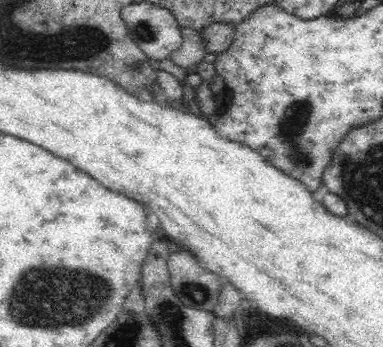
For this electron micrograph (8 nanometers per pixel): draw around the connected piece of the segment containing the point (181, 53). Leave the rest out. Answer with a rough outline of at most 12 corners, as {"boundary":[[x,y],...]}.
{"boundary":[[182,28],[171,61],[190,74],[209,53],[201,30]]}

